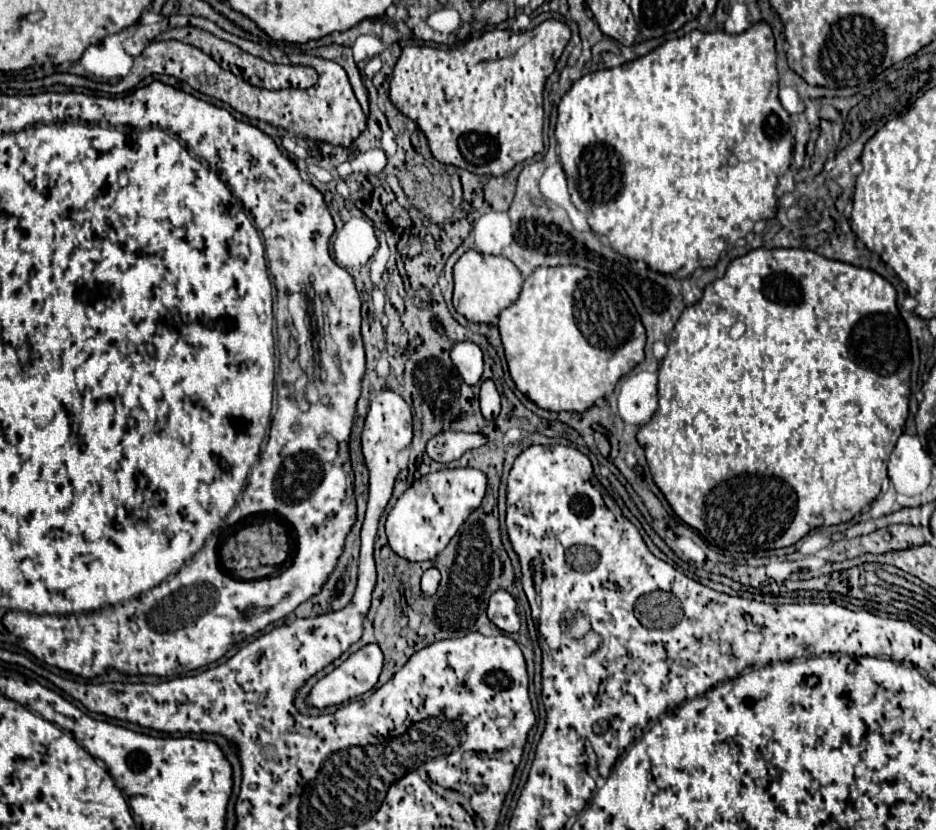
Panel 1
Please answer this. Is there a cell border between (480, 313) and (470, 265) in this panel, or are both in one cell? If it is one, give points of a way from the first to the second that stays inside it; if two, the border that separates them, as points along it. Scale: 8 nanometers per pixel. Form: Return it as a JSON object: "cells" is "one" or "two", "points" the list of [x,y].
{"cells":"one","points":[[478,289]]}

